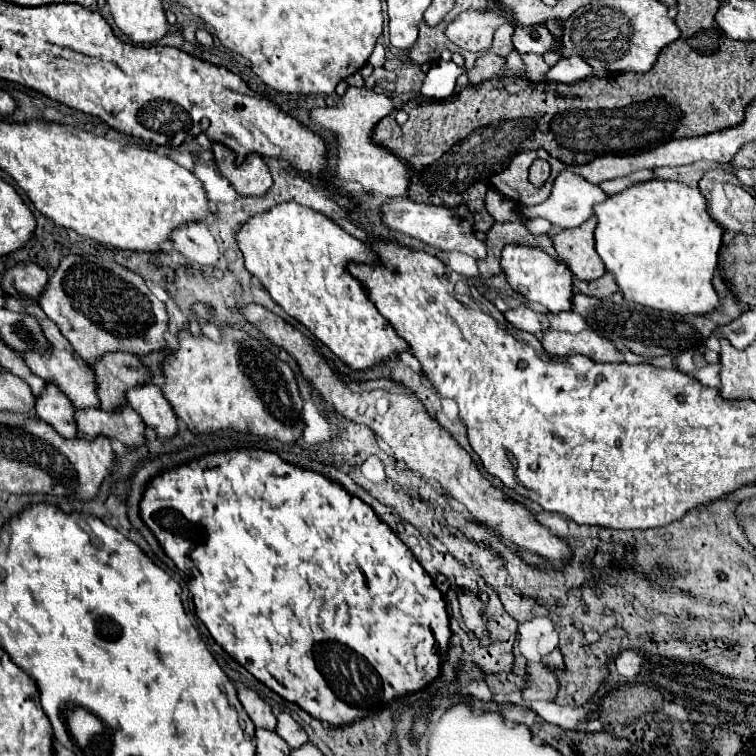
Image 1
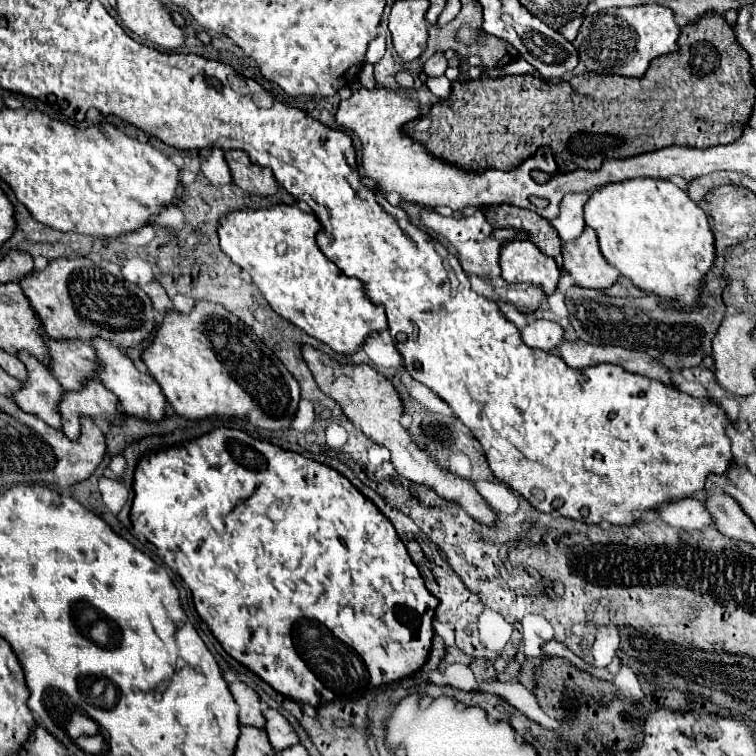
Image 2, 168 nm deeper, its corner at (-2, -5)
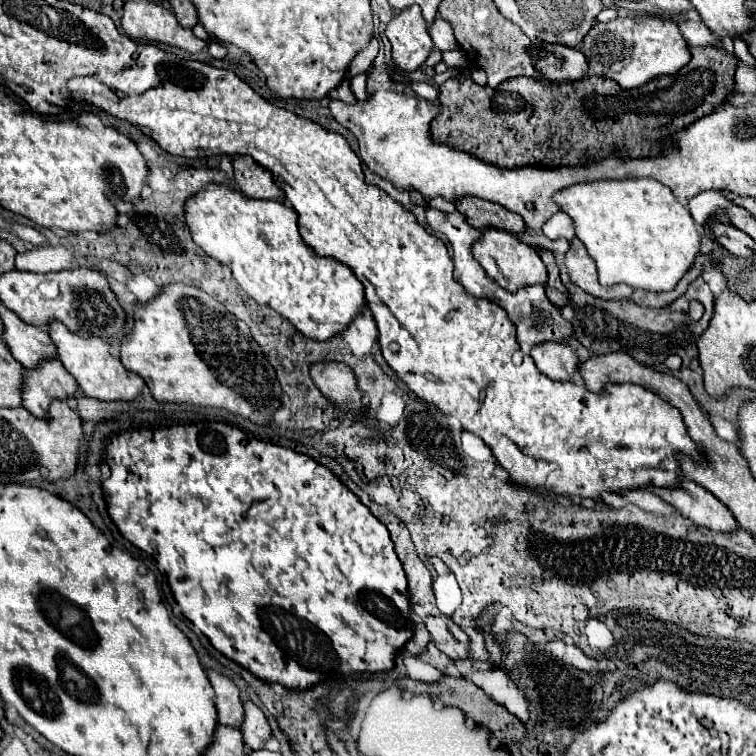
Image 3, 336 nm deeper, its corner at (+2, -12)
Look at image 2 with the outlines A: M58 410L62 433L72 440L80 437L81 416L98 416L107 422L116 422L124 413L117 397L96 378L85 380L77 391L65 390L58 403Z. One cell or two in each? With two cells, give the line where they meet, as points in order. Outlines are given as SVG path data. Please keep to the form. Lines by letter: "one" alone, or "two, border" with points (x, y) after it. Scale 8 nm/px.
A: one

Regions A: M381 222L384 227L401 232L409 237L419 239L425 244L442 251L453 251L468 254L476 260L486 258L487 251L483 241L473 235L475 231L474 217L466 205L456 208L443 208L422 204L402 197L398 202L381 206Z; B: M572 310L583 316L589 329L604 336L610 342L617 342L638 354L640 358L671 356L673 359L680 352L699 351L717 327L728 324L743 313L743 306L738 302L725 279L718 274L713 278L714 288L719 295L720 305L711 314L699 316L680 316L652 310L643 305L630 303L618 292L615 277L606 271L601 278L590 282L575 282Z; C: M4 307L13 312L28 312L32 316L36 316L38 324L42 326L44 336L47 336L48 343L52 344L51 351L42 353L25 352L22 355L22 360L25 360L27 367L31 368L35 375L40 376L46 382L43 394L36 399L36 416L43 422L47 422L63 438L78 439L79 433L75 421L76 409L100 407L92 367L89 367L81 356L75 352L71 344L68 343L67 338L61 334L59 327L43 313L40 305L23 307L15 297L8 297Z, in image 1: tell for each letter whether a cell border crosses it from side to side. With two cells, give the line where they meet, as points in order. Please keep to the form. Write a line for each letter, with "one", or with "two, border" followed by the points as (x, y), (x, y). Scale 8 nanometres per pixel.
A: one
B: two, border (575, 292), (593, 297), (606, 297), (615, 291), (617, 292)
C: two, border (46, 383), (51, 381), (76, 408)

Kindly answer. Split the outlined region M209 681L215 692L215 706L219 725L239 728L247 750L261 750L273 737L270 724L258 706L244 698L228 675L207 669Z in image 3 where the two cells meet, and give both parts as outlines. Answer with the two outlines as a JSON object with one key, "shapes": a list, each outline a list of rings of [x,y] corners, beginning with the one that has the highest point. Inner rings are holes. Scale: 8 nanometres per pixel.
{"shapes":[[[[207,669],[209,681],[215,692],[215,706],[219,725],[241,728],[244,724],[244,696],[228,675]]],[[[244,698],[243,709],[244,724],[241,724],[240,731],[247,750],[264,749],[265,743],[273,737],[265,713],[248,698]]]]}

